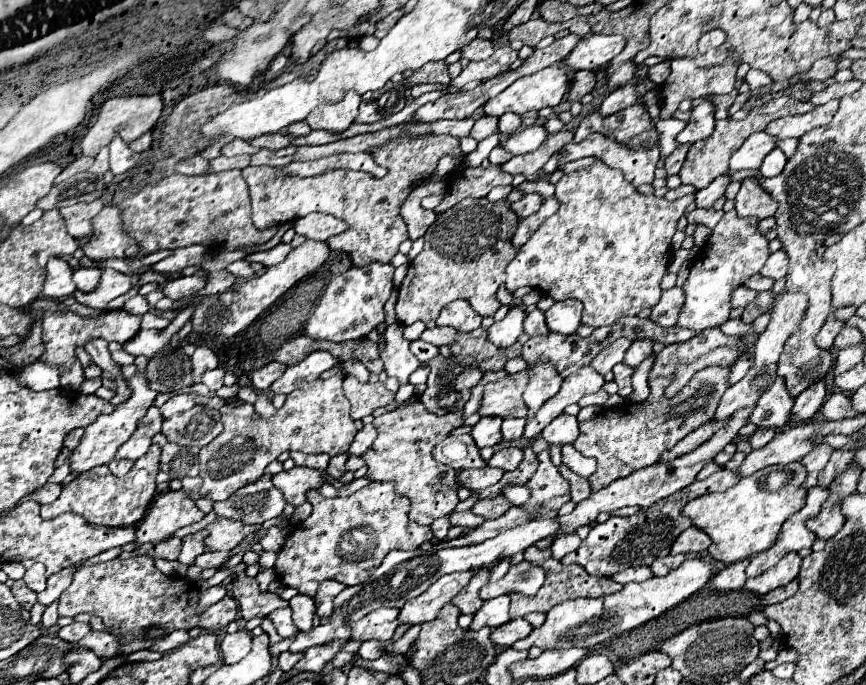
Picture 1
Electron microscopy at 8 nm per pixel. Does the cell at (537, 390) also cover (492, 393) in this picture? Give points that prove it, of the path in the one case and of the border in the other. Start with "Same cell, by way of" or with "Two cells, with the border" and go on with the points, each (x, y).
Two cells, with the border (527, 418), (528, 406), (525, 404), (522, 395), (525, 391), (525, 388), (528, 386), (530, 380), (528, 370)

